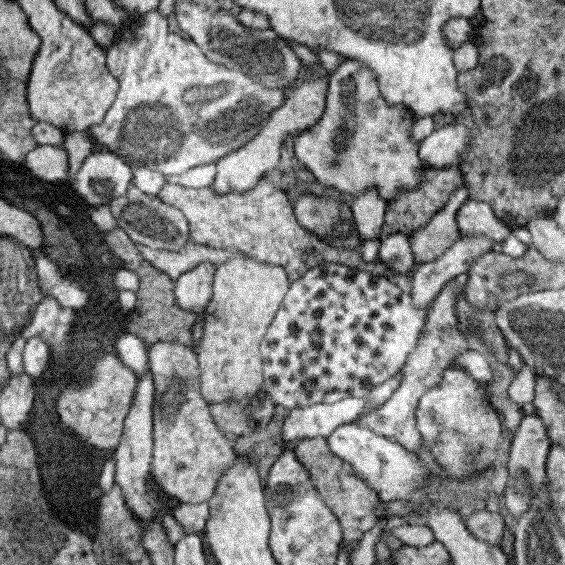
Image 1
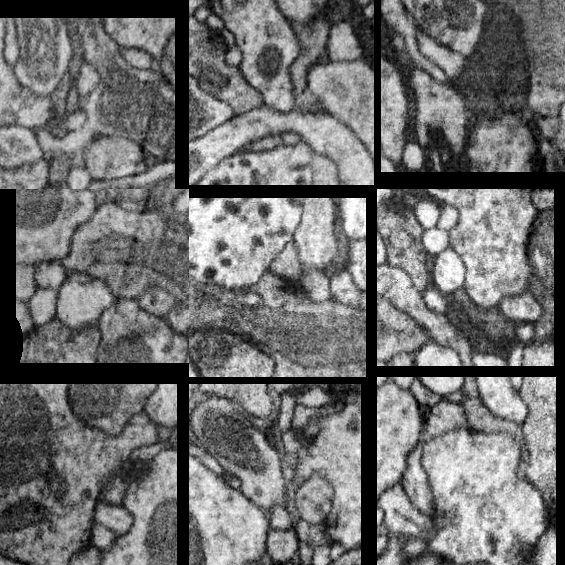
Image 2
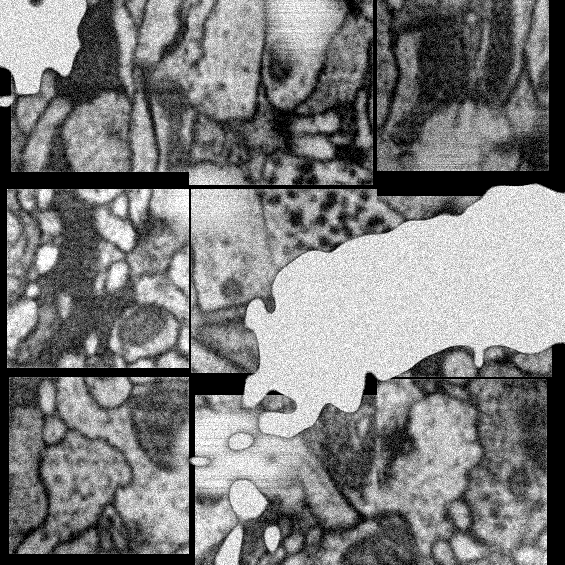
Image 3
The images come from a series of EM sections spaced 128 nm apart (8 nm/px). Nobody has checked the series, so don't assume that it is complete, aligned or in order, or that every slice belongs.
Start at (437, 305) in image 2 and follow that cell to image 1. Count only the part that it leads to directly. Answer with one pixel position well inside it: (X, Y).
(100, 215)

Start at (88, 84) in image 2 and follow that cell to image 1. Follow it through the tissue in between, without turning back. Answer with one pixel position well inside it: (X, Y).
(489, 526)

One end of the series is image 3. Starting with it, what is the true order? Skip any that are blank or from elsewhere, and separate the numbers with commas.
3, 1, 2

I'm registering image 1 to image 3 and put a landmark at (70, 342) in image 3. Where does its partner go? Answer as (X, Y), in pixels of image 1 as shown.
(68, 204)

